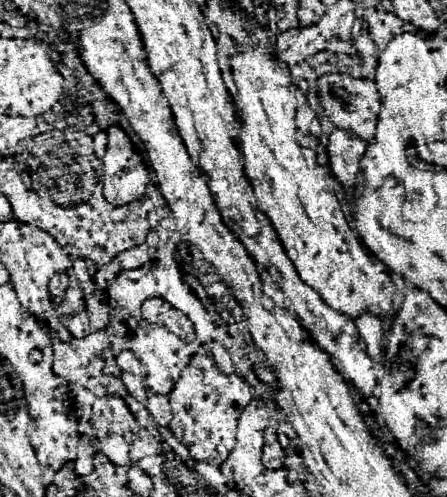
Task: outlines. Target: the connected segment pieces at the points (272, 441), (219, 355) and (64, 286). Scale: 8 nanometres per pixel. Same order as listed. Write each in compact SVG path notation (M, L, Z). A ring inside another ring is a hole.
M268 427L266 429L266 443L264 443L264 455L262 455L262 463L268 469L278 469L284 465L284 453L282 447L276 439L276 429Z
M214 343L214 347L212 347L212 359L214 359L218 371L224 371L224 373L232 373L234 371L234 367L230 363L230 355L218 343Z
M56 273L52 279L50 279L50 293L56 295L56 297L64 297L64 293L70 289L70 281L68 281L68 275L66 273Z

